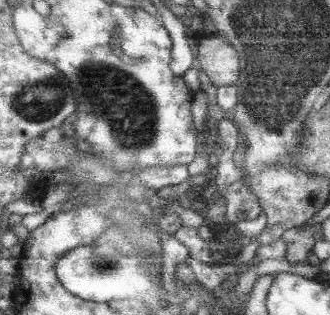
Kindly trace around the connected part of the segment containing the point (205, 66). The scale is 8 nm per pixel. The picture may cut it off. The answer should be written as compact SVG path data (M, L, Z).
M204 36L197 50L198 68L210 78L212 85L236 85L240 79L240 52L225 37Z

